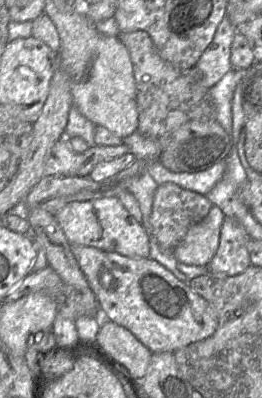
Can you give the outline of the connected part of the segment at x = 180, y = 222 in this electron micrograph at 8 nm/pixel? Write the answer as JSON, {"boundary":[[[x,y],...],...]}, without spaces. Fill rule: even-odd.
{"boundary":[[[174,183],[159,184],[154,194],[150,226],[151,234],[156,238],[160,249],[173,251],[188,230],[208,215],[212,206],[203,194],[184,189]]]}

